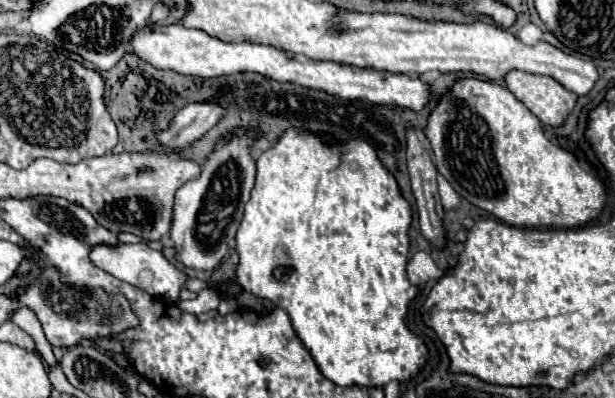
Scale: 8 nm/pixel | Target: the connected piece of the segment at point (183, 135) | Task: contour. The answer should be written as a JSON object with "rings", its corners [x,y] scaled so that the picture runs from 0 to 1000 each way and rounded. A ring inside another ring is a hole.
{"rings":[[[311,259],[285,289],[275,324],[255,334],[255,354],[275,369],[301,369],[333,339],[363,284],[366,274],[356,259]]]}

